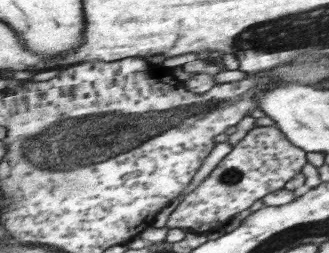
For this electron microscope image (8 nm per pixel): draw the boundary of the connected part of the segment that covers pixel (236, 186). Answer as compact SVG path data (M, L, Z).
M276 124L252 128L208 177L178 204L166 226L195 233L217 231L229 224L233 216L251 208L257 200L285 188L285 184L293 180L305 164L307 151L295 146Z

